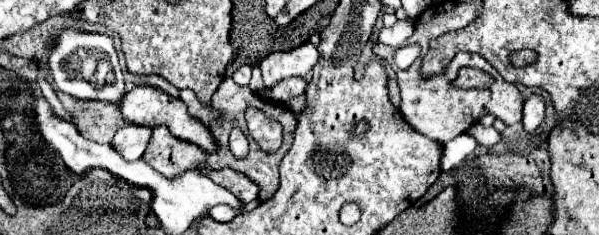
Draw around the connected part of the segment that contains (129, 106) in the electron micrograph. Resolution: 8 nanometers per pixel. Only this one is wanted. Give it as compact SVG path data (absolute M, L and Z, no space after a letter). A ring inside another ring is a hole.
M137 85L133 87L133 91L127 91L121 101L117 103L119 111L123 113L123 119L135 125L147 125L147 127L157 127L157 125L167 125L171 133L175 133L175 137L191 141L195 145L199 145L203 151L215 151L215 139L209 133L209 129L195 117L191 117L187 113L187 105L183 105L183 101L179 97L171 97L165 91L161 91L159 87L151 87L151 85Z

